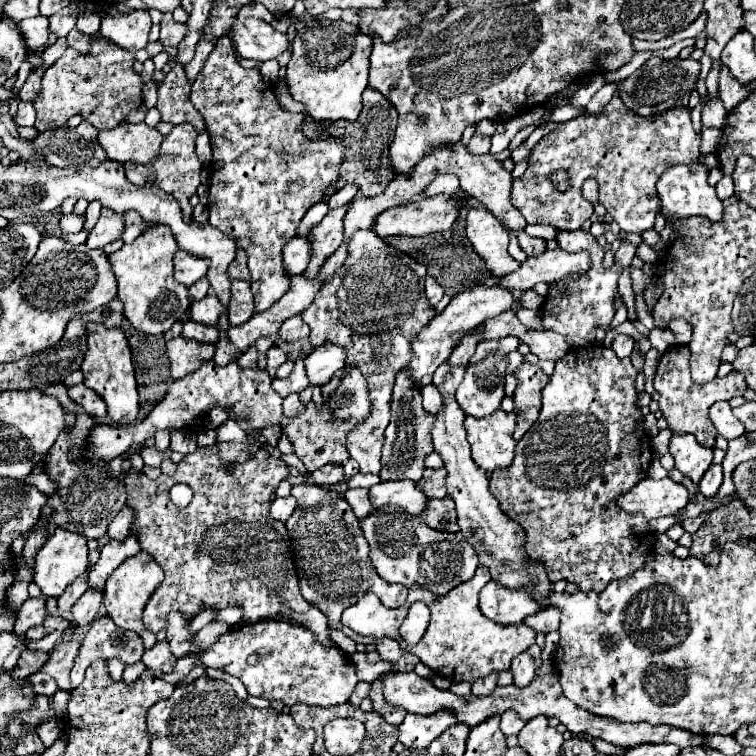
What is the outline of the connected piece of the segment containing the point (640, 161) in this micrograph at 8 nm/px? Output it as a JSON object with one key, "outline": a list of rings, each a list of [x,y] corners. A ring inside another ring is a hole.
{"outline":[[[615,92],[611,102],[599,114],[583,112],[573,120],[559,122],[553,132],[545,134],[535,144],[535,148],[531,150],[525,174],[513,182],[513,192],[511,192],[513,204],[521,208],[521,214],[525,216],[527,224],[543,224],[543,226],[553,226],[557,230],[579,230],[581,224],[589,220],[593,214],[593,204],[583,200],[581,186],[587,178],[595,178],[599,184],[599,204],[605,206],[607,214],[619,224],[619,228],[623,232],[643,232],[653,228],[653,222],[655,222],[655,212],[659,206],[655,184],[659,176],[673,164],[697,162],[699,142],[701,142],[701,136],[695,134],[689,112],[669,110],[653,120],[643,118],[643,116],[637,116],[635,112],[629,112],[629,108],[625,108],[625,104]],[[557,170],[565,170],[569,174],[571,186],[565,192],[559,192],[553,184],[553,174]]]}

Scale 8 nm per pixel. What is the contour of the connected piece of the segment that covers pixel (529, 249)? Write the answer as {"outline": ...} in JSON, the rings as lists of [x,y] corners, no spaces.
{"outline":[[[519,232],[517,234],[517,240],[519,240],[519,246],[521,250],[527,254],[527,256],[539,256],[547,250],[547,242],[543,238],[533,238],[525,232]]]}

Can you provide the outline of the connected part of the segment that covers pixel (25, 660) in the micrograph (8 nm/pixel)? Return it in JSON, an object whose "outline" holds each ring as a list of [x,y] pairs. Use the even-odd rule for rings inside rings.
{"outline":[[[25,648],[17,660],[17,666],[13,668],[13,676],[19,676],[19,678],[25,678],[25,676],[31,676],[35,672],[39,672],[41,664],[45,664],[45,660],[49,658],[47,652],[39,652],[39,650],[29,650]]]}

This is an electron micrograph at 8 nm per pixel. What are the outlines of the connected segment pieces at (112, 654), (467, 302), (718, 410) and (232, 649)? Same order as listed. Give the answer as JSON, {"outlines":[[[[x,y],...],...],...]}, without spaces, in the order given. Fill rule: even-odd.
{"outlines":[[[[95,620],[81,642],[81,650],[71,668],[71,688],[79,686],[85,670],[95,660],[117,658],[125,666],[137,664],[143,656],[143,642],[137,632],[125,632],[115,626],[113,620]]],[[[481,284],[481,286],[475,286],[467,292],[461,292],[461,294],[453,296],[451,302],[447,304],[447,308],[429,322],[429,328],[425,328],[425,332],[421,332],[421,336],[417,336],[417,340],[413,340],[415,356],[413,356],[413,360],[409,362],[407,368],[413,370],[413,380],[417,380],[417,386],[421,388],[421,386],[431,382],[433,372],[449,358],[449,352],[457,346],[457,340],[465,330],[477,328],[489,316],[497,316],[501,312],[513,310],[515,304],[517,304],[515,294],[507,288],[501,288],[499,284],[495,284],[495,286]]],[[[715,402],[715,404],[709,408],[709,418],[711,418],[713,426],[717,428],[717,432],[719,432],[723,438],[727,438],[727,440],[739,438],[739,436],[743,436],[743,432],[745,432],[743,424],[733,416],[729,402]]],[[[279,620],[231,628],[205,654],[201,654],[199,660],[209,668],[219,668],[237,676],[251,696],[281,700],[287,706],[309,704],[331,708],[345,704],[359,682],[353,664],[347,664],[347,654],[337,646],[323,648],[307,628]],[[287,638],[293,638],[293,642],[287,642]]]]}

